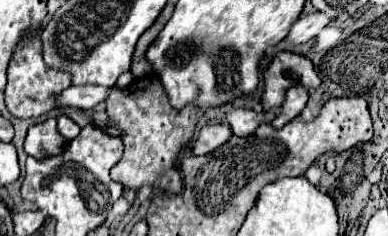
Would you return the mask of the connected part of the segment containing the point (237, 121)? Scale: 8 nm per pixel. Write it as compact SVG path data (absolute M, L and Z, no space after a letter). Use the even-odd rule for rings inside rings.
M235 108L227 114L227 122L233 128L235 136L243 136L249 138L249 134L253 134L257 130L259 124L269 122L269 114L267 112L255 112L249 108Z

